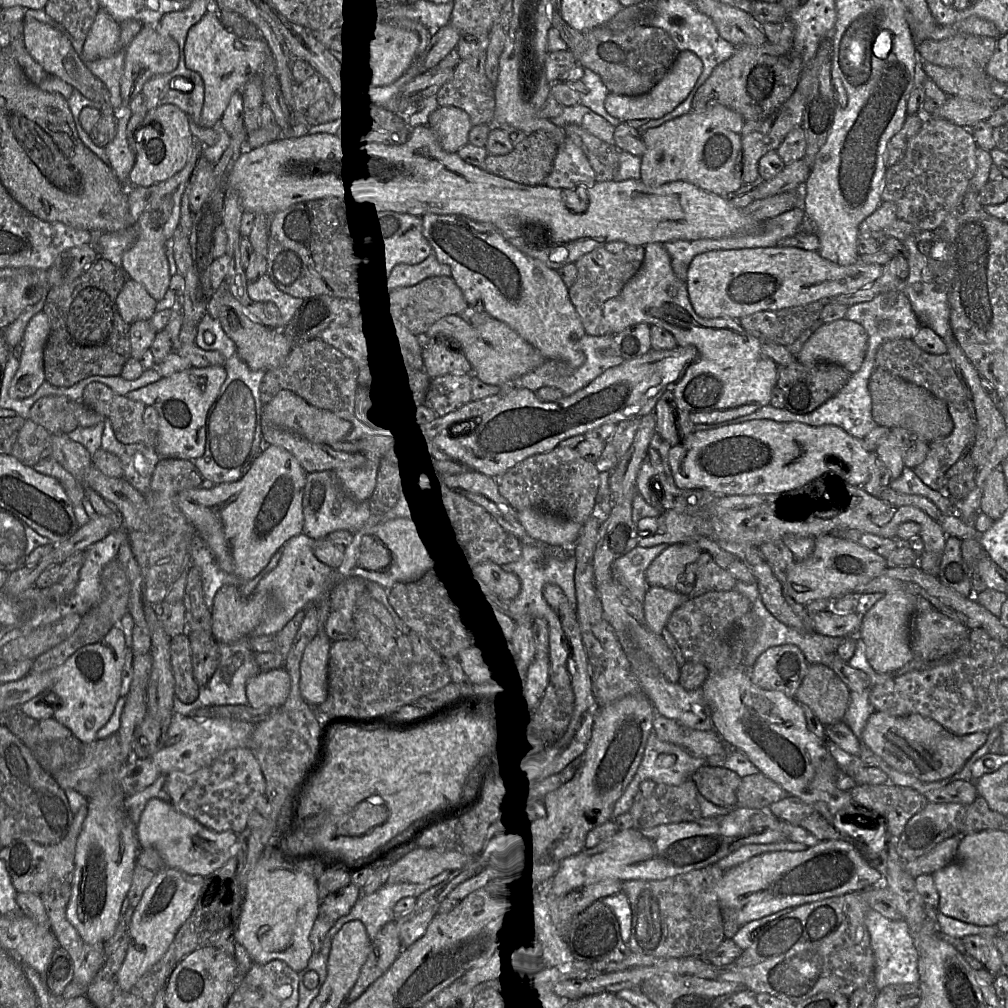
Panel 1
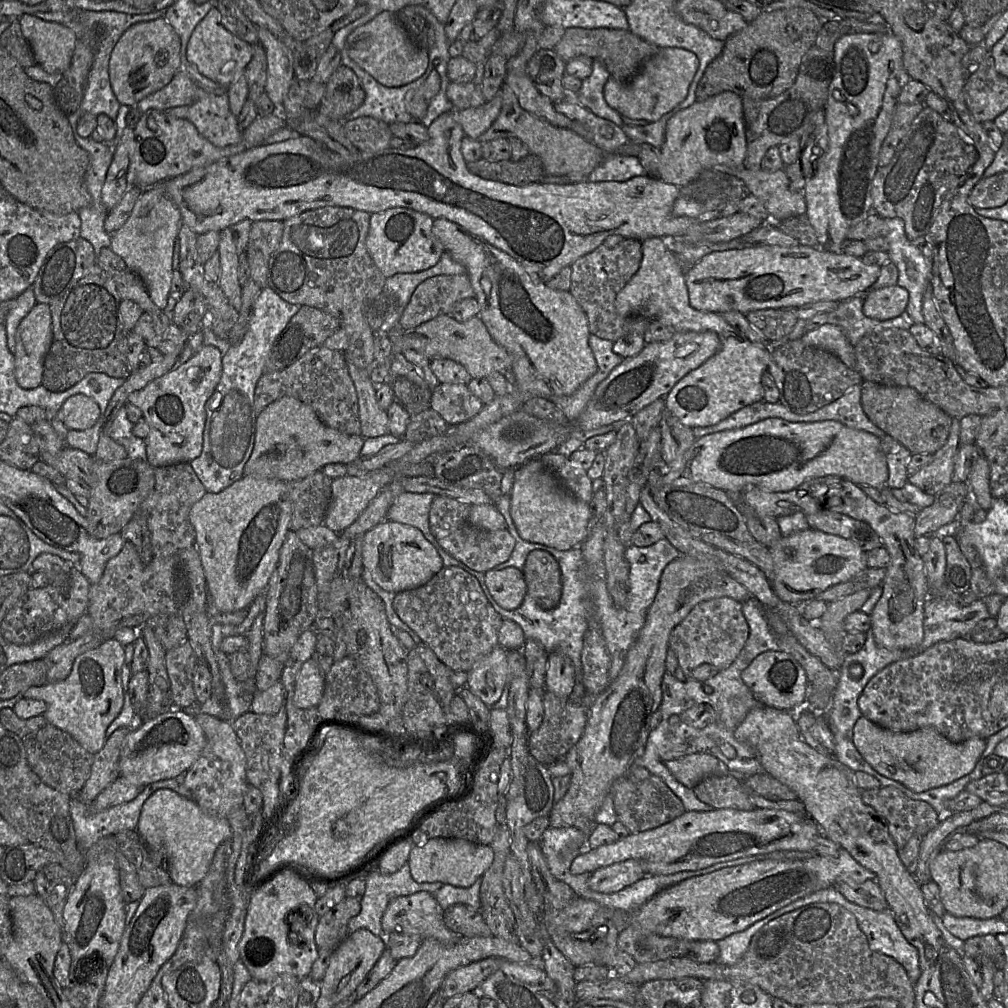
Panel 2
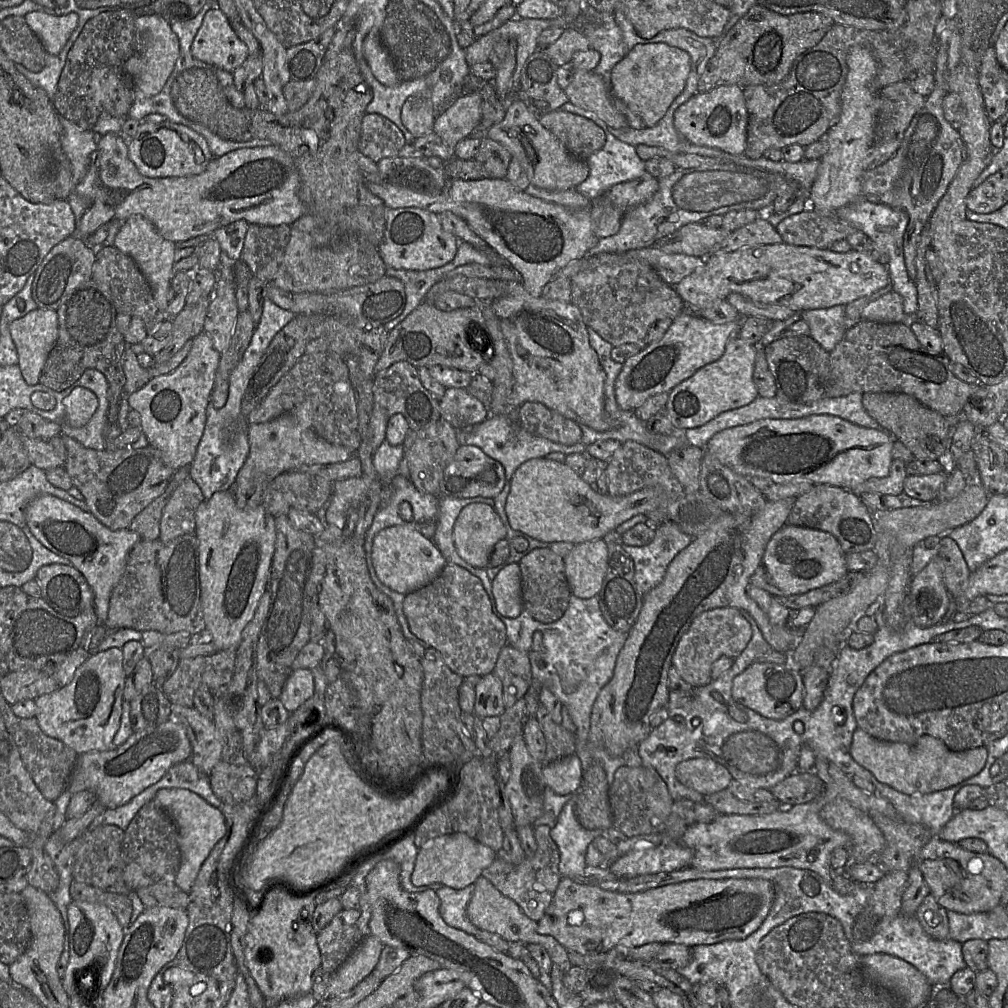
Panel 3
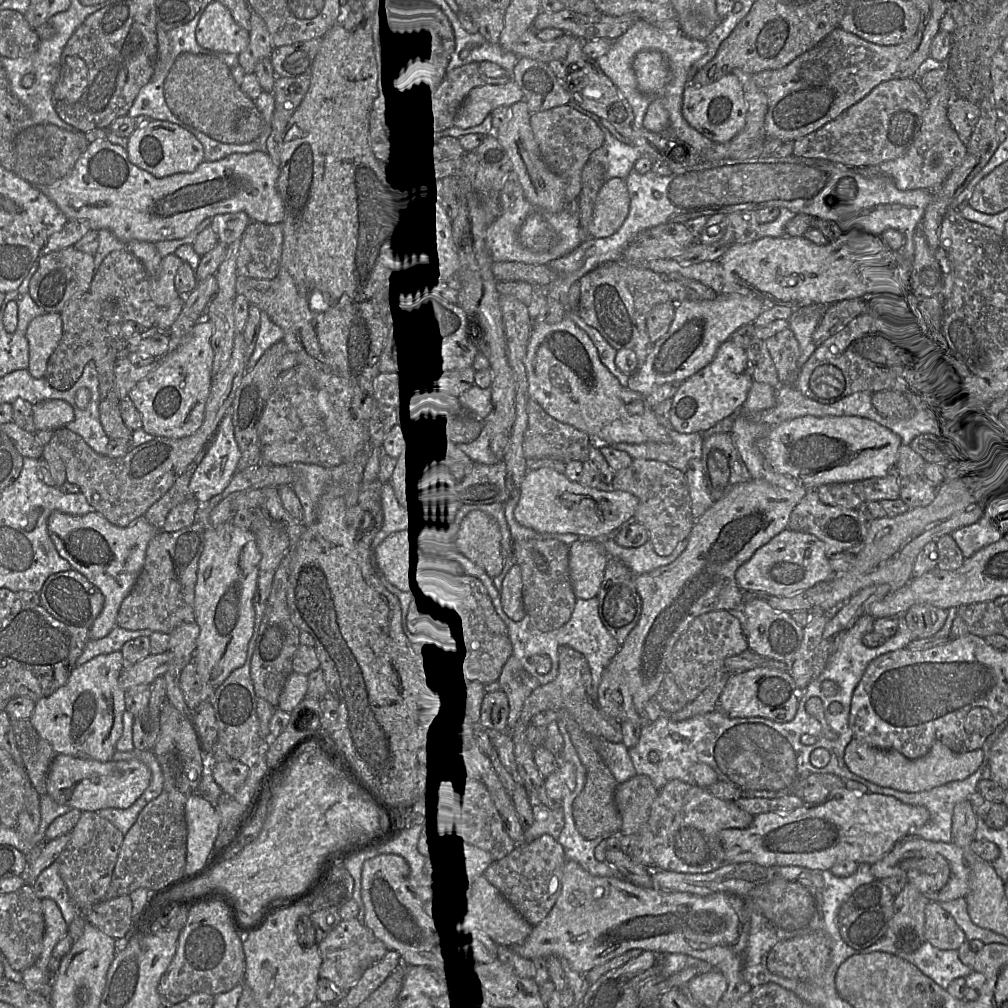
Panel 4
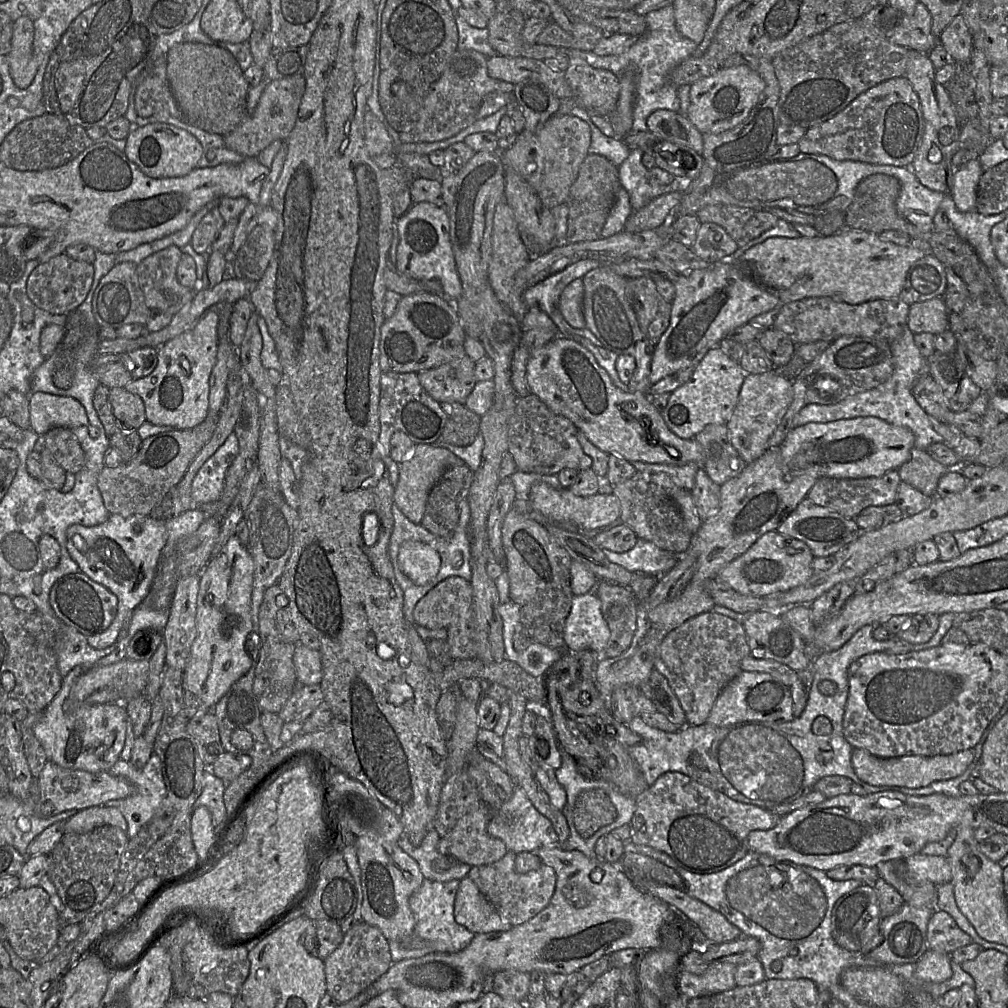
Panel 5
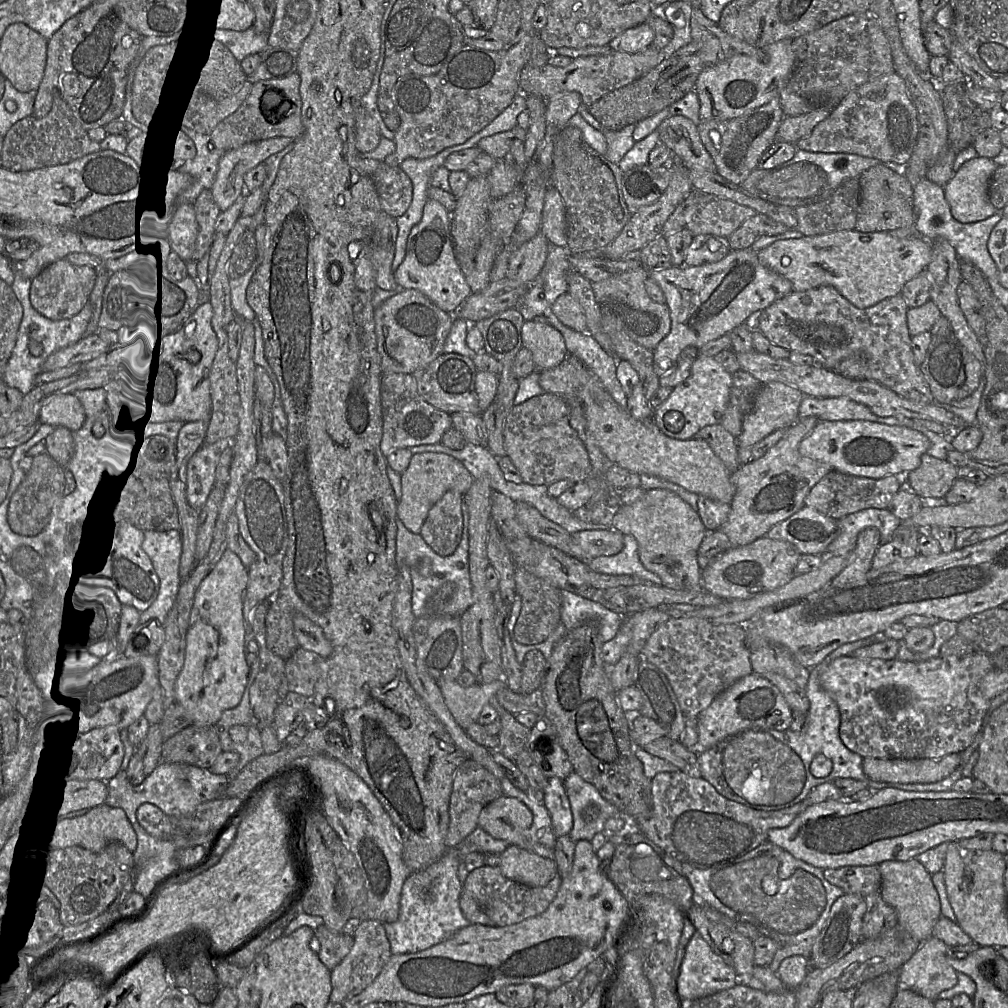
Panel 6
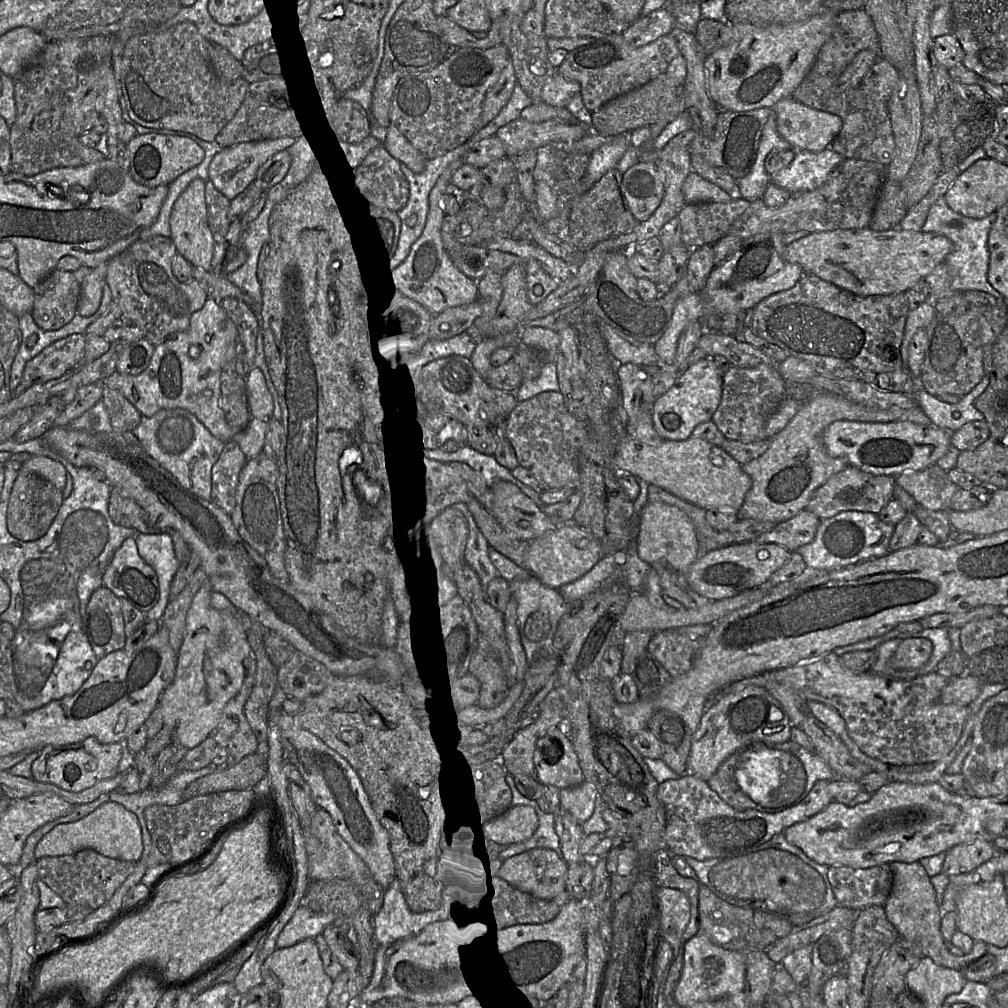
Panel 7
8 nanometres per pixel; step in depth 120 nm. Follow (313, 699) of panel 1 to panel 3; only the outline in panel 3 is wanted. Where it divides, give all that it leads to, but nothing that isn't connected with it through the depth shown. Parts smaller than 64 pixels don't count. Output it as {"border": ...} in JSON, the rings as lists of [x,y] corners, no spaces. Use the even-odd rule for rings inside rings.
{"border":[[[311,669],[291,671],[279,698],[284,707],[291,713],[297,710],[314,694],[314,675]]]}

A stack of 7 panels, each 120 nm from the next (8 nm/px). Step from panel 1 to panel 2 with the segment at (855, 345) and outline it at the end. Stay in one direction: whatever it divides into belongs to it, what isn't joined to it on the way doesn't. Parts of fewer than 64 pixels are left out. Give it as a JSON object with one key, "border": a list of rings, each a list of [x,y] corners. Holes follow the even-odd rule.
{"border":[[[825,323],[814,330],[805,332],[800,339],[805,345],[833,353],[848,368],[855,368],[856,356],[854,346],[849,342],[840,327]]]}

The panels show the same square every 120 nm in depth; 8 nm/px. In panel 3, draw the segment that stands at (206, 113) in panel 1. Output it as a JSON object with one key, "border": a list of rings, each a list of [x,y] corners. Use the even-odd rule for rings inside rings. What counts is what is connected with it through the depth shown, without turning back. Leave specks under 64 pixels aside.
{"border":[[[219,6],[211,8],[206,13],[202,25],[193,41],[191,51],[193,56],[198,60],[232,73],[240,67],[250,55],[248,46],[237,35],[232,23]]]}

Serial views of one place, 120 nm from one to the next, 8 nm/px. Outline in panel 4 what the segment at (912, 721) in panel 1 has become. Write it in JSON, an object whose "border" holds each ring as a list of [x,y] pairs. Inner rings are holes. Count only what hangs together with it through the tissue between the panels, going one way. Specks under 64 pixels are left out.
{"border":[[[853,738],[847,745],[844,761],[854,774],[882,787],[904,792],[927,791],[952,781],[964,780],[975,773],[984,760],[983,749],[958,753],[940,741],[935,741],[929,752],[917,759],[909,759],[895,750],[879,749]]]}

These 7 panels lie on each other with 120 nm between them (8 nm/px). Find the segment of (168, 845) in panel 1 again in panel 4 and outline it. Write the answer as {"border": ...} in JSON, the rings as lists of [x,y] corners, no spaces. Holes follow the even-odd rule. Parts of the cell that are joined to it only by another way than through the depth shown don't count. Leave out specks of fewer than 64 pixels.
{"border":[[[198,794],[185,803],[187,825],[185,873],[200,869],[213,853],[221,817],[217,810]]]}

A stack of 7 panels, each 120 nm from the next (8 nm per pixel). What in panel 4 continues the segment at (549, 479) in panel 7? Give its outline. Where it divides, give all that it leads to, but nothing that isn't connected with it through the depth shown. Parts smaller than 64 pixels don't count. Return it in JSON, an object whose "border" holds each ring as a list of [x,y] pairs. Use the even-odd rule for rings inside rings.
{"border":[[[531,398],[527,401],[526,411],[528,421],[523,439],[523,454],[526,460],[551,458],[564,463],[569,461],[581,461],[583,463],[589,459],[592,438],[587,433],[554,419]]]}

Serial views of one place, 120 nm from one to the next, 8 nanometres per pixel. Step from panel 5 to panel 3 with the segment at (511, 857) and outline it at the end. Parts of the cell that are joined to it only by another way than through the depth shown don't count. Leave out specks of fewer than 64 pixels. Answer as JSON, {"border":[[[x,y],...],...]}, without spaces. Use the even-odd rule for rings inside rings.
{"border":[[[534,827],[537,850],[532,856],[526,856],[520,864],[512,864],[499,857],[484,869],[482,876],[487,878],[501,893],[514,900],[522,911],[532,920],[538,922],[550,905],[562,879],[559,872],[560,852],[550,836],[550,827]]]}

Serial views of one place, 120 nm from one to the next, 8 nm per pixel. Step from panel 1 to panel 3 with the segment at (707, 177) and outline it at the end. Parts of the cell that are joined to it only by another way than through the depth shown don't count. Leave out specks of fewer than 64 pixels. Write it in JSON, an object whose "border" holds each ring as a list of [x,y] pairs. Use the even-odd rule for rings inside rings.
{"border":[[[730,84],[695,94],[674,113],[674,127],[689,142],[733,155],[744,154],[747,141],[748,113],[743,88]]]}

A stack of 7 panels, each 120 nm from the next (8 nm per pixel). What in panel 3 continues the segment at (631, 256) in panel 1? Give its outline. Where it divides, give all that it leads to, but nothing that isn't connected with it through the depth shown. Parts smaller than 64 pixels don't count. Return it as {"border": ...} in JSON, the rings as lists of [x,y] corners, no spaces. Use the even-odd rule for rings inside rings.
{"border":[[[637,261],[604,264],[571,277],[571,302],[578,307],[586,326],[614,347],[635,344],[643,349],[650,326],[661,319],[673,320],[686,304],[673,286],[666,283],[650,266]]]}

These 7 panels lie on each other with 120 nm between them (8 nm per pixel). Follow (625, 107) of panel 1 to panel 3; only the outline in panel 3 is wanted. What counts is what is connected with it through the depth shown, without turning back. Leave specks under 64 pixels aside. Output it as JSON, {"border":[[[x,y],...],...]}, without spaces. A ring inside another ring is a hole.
{"border":[[[664,43],[638,44],[612,69],[611,91],[643,120],[646,127],[651,128],[684,90],[690,69],[689,54],[679,48]]]}

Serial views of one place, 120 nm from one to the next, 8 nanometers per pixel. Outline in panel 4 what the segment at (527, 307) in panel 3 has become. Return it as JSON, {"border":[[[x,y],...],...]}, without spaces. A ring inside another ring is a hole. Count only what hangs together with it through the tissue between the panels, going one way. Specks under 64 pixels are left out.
{"border":[[[566,315],[560,322],[534,322],[527,346],[525,368],[529,397],[535,400],[554,419],[587,433],[599,445],[619,442],[670,443],[668,429],[661,425],[645,396],[622,386],[600,361],[597,349],[588,335]]]}

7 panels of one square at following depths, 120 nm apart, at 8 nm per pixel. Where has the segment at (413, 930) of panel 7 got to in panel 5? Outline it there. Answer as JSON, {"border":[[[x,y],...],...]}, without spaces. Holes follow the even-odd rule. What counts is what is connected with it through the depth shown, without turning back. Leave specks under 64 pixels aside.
{"border":[[[424,879],[409,898],[415,919],[414,937],[409,945],[388,941],[392,962],[421,957],[431,952],[455,953],[468,946],[475,934],[457,923],[454,916],[454,904],[460,882],[458,879],[445,882]]]}

